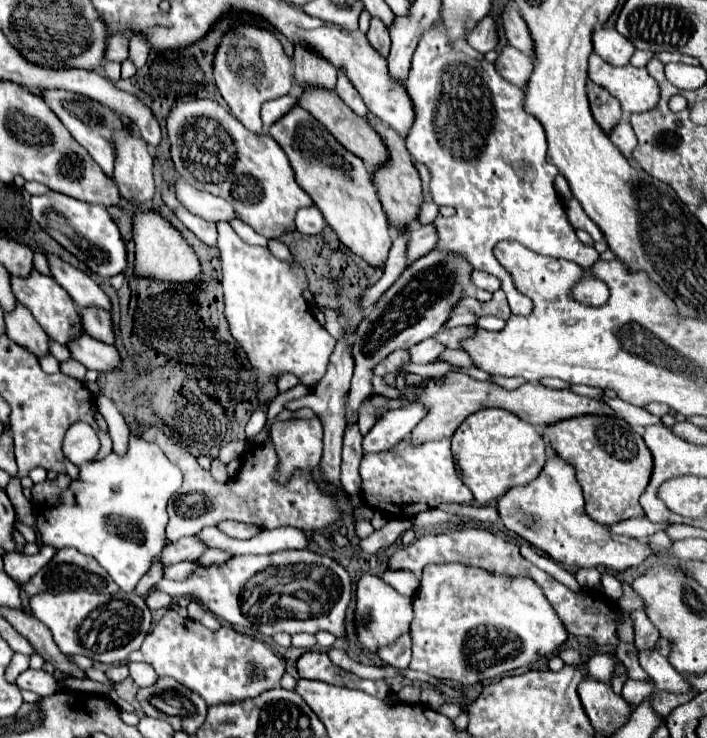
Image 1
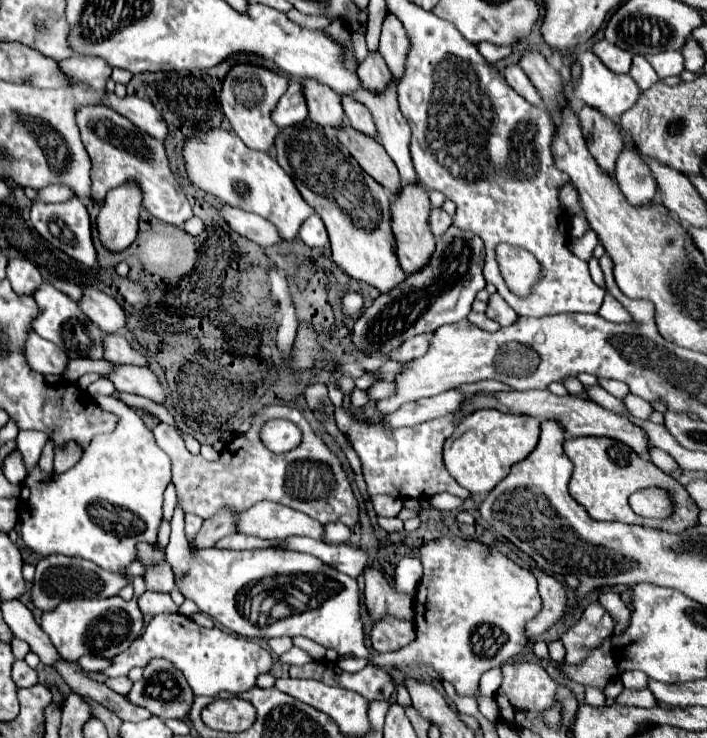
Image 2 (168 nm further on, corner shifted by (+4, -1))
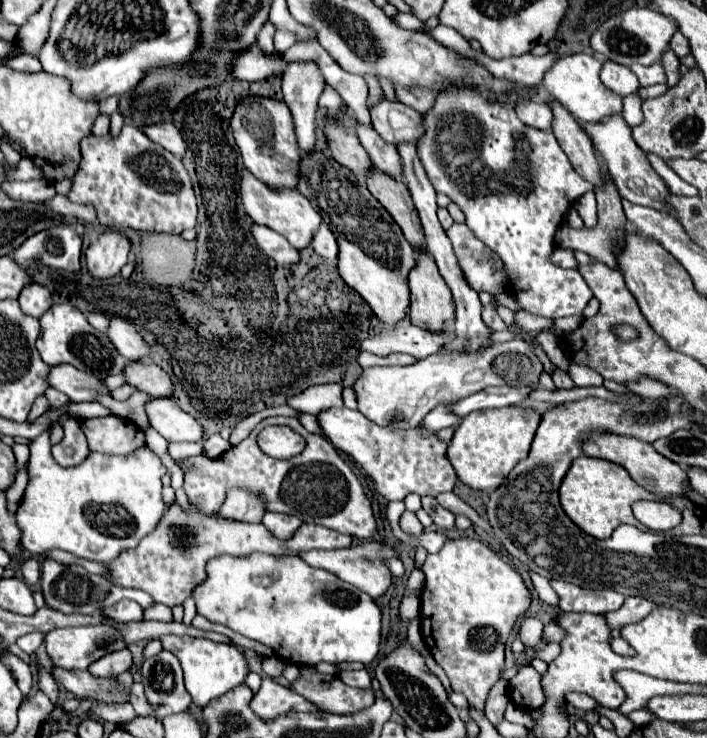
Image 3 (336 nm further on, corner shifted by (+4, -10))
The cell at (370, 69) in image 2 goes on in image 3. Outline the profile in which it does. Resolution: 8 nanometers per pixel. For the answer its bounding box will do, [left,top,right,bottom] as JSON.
[370,100,424,146]

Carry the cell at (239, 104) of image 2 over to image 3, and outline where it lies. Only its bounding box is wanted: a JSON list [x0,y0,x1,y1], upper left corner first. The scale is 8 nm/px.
[232,96,300,190]

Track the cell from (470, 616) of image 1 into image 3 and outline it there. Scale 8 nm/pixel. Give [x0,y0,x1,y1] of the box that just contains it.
[420,538,530,710]

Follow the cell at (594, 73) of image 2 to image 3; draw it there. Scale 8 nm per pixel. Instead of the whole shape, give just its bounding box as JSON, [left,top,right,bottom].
[542,54,622,122]

